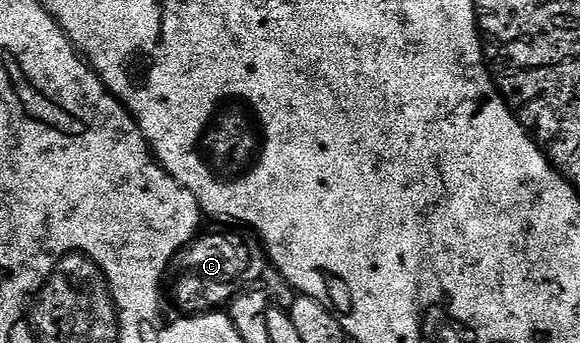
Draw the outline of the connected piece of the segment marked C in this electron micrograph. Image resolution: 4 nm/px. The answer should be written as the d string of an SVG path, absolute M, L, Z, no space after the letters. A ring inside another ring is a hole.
M213 219L202 224L186 245L178 251L176 261L170 262L163 278L163 289L171 300L177 304L177 313L181 315L200 315L216 310L233 300L239 293L256 286L264 278L267 268L265 246L254 230L239 221Z

